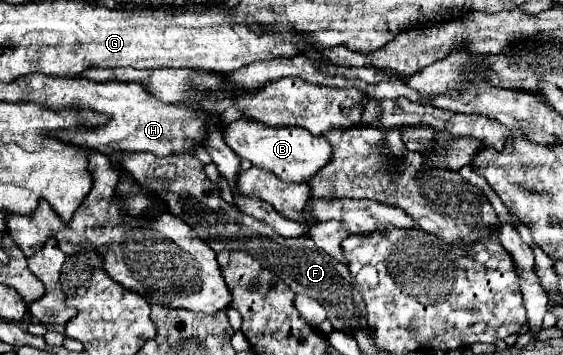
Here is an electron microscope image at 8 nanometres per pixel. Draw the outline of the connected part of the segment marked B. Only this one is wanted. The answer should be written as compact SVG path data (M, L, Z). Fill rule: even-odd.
M239 119L223 127L223 139L241 159L251 161L253 167L267 169L275 173L279 179L293 183L307 181L313 173L317 173L323 165L327 165L331 157L331 147L325 139L315 137L309 131L297 127L275 129L275 127L265 127L257 121Z

